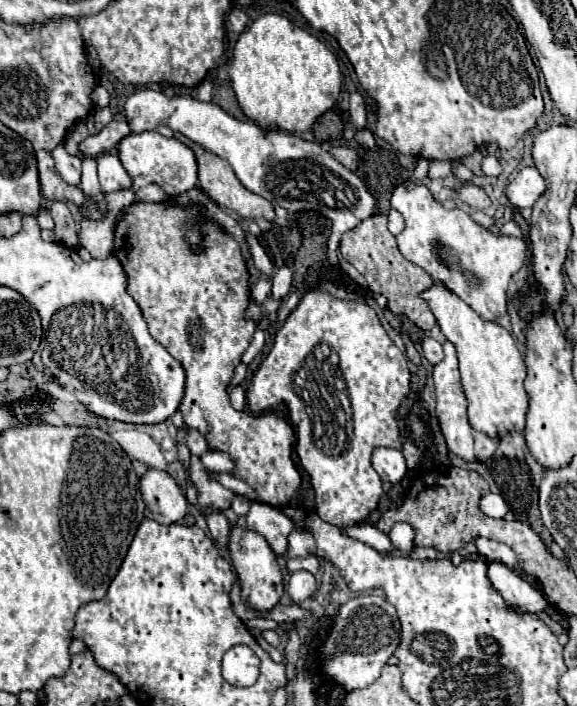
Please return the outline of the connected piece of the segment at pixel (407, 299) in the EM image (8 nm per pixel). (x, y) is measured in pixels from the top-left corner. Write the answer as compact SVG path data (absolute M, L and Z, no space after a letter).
M377 213L369 219L365 219L359 227L347 231L341 237L341 253L343 257L367 279L371 291L379 291L387 297L389 309L395 315L407 315L417 327L431 329L435 325L435 317L429 309L429 305L419 297L423 289L433 285L433 279L425 269L405 259L395 243L395 235L387 229L387 215Z

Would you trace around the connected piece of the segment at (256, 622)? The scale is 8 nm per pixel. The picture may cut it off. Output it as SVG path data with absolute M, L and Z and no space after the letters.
M247 619L245 625L247 625L247 629L259 629L259 631L277 629L279 627L279 623L273 621L273 619Z

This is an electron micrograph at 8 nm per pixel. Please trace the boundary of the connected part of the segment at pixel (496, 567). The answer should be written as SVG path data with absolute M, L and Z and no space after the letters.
M489 563L489 579L493 581L493 587L509 603L509 607L519 613L539 613L548 606L547 597L539 587L531 585L503 563Z

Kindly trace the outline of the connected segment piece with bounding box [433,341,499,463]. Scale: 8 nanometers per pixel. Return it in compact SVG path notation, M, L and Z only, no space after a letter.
M446 341L443 344L443 351L444 359L439 365L435 365L433 379L435 379L435 395L437 395L437 417L439 417L443 437L447 441L447 449L467 463L489 461L499 447L499 439L491 439L491 437L475 431L469 425L469 421L467 421L467 399L465 399L465 393L461 387L459 371L455 371L457 369L456 349L451 342Z

